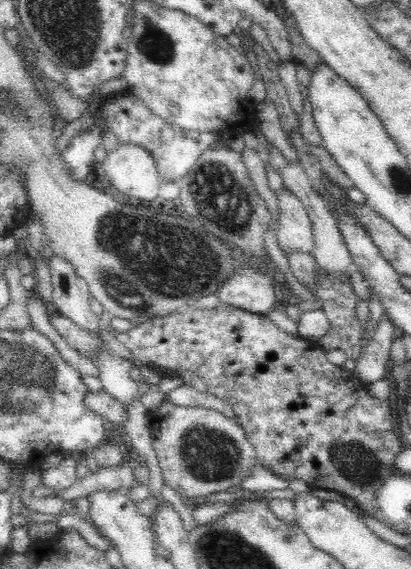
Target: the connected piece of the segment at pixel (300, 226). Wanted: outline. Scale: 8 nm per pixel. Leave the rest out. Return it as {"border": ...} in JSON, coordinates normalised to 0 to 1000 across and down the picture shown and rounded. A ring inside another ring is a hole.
{"border":[[[696,329],[676,341],[679,387],[672,402],[676,432],[693,443],[693,450],[710,439],[762,441],[766,422],[752,376],[735,353]]]}

